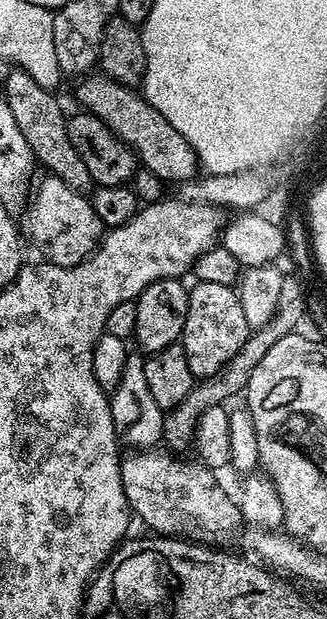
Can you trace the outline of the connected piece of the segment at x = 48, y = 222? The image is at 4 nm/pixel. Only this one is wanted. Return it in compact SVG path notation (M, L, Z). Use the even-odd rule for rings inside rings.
M47 173L42 177L44 179L40 183L38 180L22 216L22 230L26 234L28 231L32 241L47 250L46 258L50 262L58 267L75 267L98 248L105 234L104 225L86 194L69 189L56 175Z

